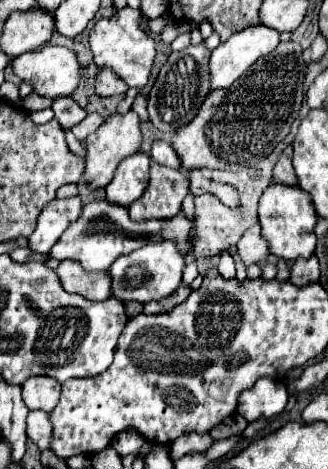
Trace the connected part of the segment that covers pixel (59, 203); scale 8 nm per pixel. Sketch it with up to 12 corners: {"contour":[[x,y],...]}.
{"contour":[[54,198],[38,216],[30,248],[48,254],[80,218],[82,200]]}

